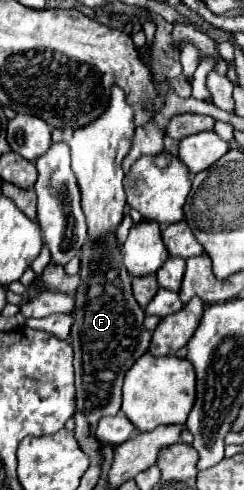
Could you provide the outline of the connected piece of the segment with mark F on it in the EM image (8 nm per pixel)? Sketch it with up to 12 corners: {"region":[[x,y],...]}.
{"region":[[115,233],[87,239],[73,327],[77,411],[121,409],[151,331]]}

